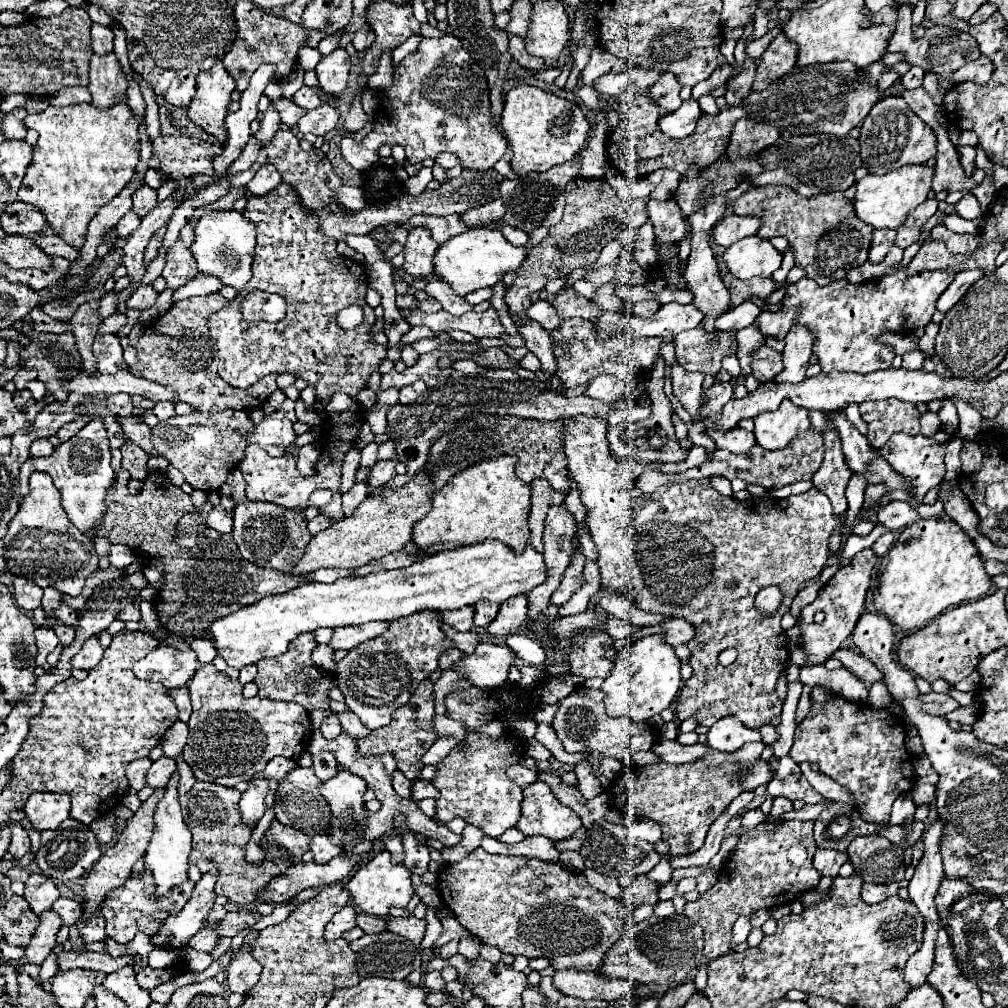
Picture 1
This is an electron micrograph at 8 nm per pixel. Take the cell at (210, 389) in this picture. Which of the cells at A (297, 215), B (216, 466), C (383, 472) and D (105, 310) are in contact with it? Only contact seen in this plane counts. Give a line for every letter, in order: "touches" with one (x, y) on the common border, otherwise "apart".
A: touches (217, 358)
B: touches (223, 410)
C: apart
D: apart

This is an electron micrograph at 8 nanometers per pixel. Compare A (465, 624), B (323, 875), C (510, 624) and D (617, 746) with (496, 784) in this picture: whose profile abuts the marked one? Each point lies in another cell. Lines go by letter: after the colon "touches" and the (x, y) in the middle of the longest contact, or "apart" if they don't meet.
A: apart
B: apart
C: apart
D: apart

